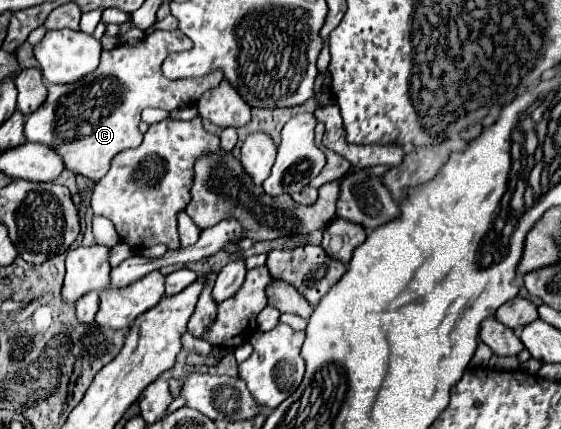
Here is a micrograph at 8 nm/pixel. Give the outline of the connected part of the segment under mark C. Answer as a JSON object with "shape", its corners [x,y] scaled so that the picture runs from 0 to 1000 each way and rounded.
{"shape":[[[276,68],[269,82],[258,82],[241,110],[209,105],[198,119],[184,119],[176,161],[159,179],[130,198],[87,198],[80,240],[45,282],[48,329],[77,333],[98,347],[112,366],[123,399],[162,422],[176,422],[194,399],[198,371],[209,357],[251,338],[255,319],[248,305],[248,282],[258,249],[305,259],[316,249],[348,245],[358,217],[369,217],[394,193],[394,166],[373,170],[373,179],[333,189],[298,189],[291,179],[291,138],[308,119],[333,119],[340,110],[344,100],[319,68]]]}

